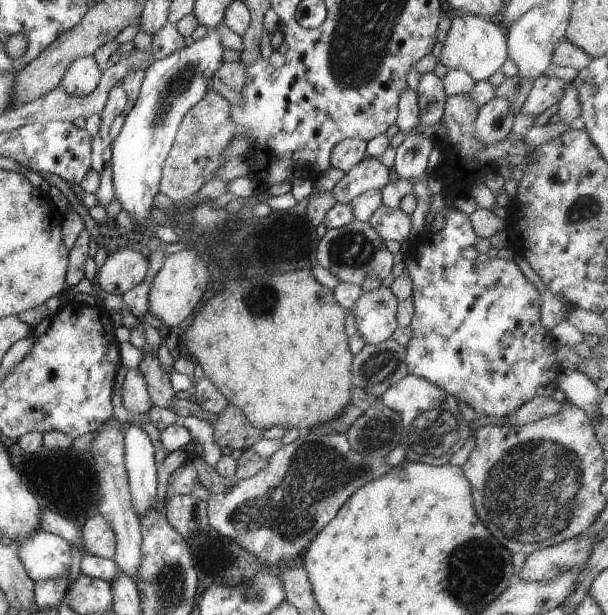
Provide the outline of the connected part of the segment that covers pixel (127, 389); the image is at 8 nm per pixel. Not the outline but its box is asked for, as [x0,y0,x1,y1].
[122,368,153,415]

